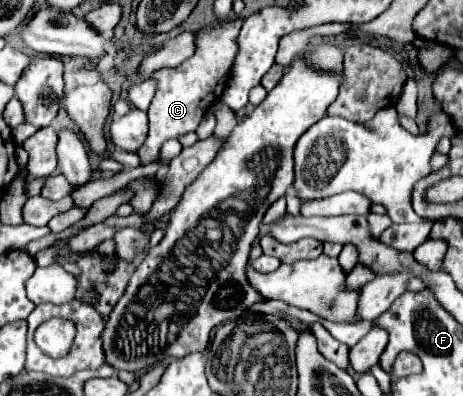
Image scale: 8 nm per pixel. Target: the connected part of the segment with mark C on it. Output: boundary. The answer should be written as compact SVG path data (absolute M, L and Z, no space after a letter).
M235 19L235 21L219 23L215 27L205 27L203 31L199 31L197 51L191 59L183 61L181 65L177 65L173 69L159 69L157 73L153 73L153 77L159 83L157 83L157 93L147 111L149 137L143 143L143 147L137 151L141 165L155 163L159 159L159 149L161 149L163 141L181 137L189 131L197 131L207 109L219 101L219 97L225 89L225 83L229 79L231 65L239 51L237 37L239 37L241 23L243 23L241 19Z

